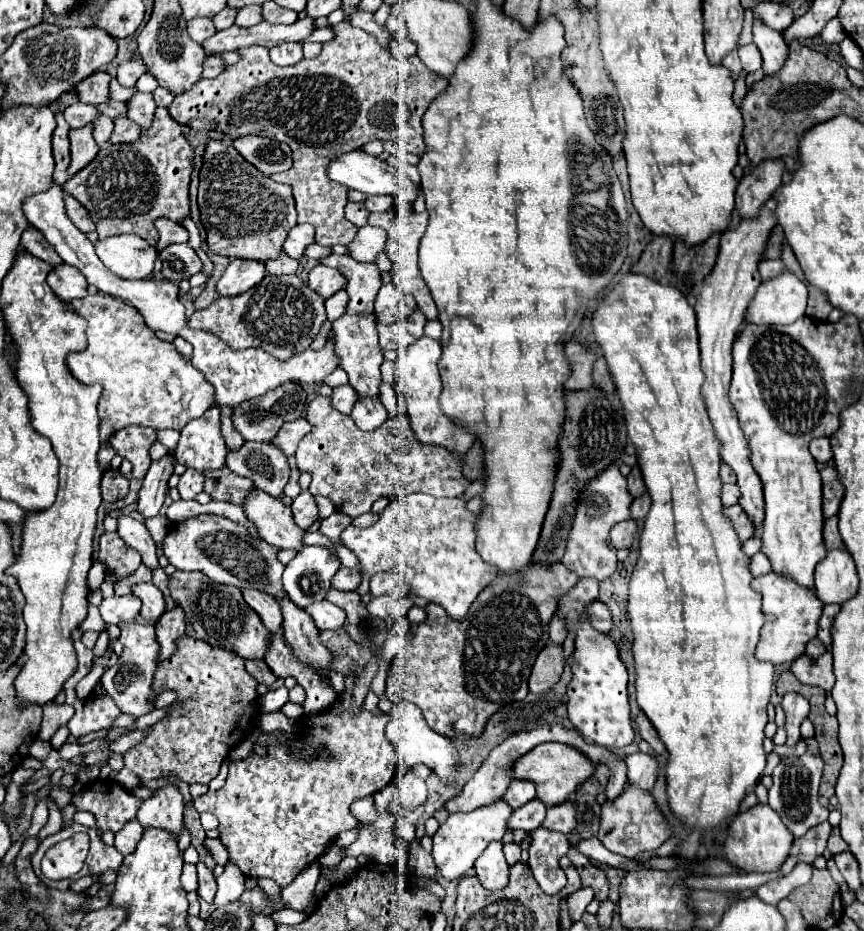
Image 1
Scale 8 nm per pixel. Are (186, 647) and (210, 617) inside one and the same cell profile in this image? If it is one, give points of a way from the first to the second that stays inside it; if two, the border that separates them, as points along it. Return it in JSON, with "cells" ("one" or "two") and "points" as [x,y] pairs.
{"cells":"two","points":[[186,635],[205,641],[207,644],[211,644],[211,646],[230,650],[246,661]]}

